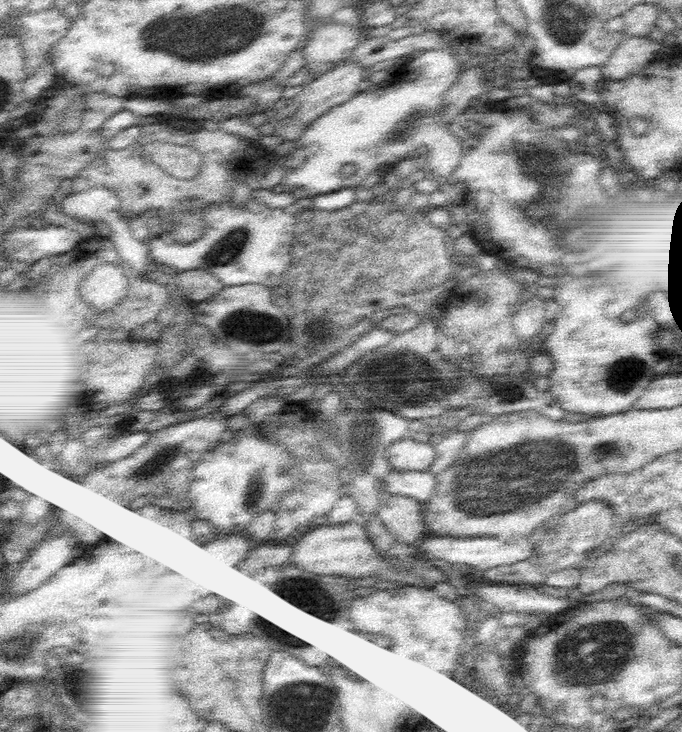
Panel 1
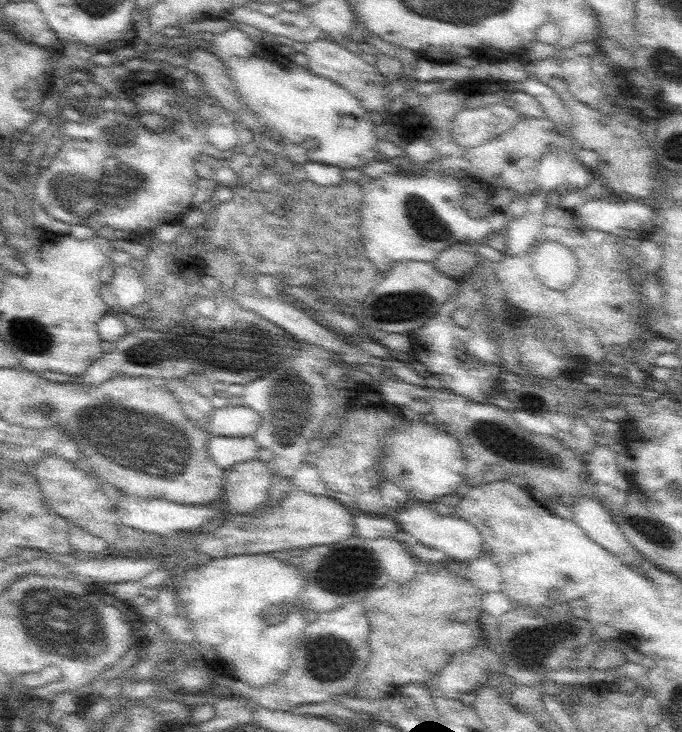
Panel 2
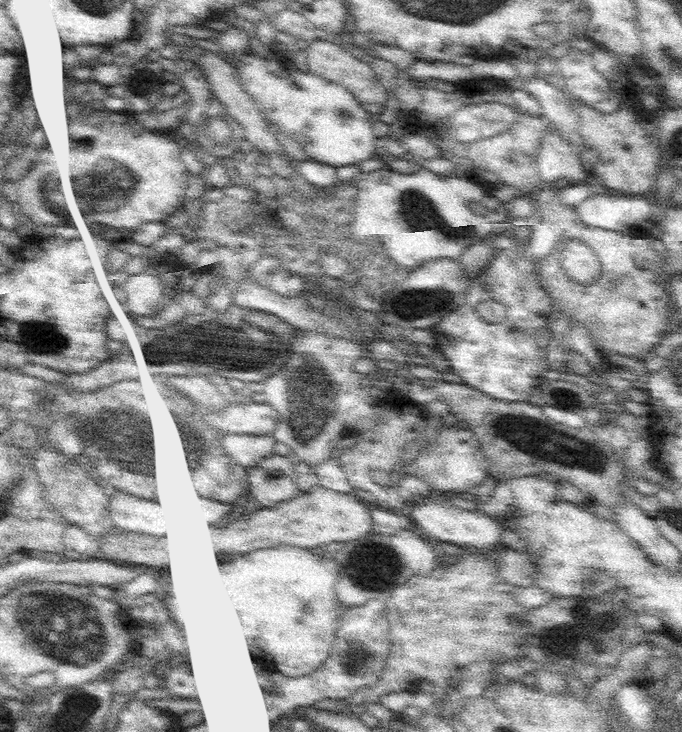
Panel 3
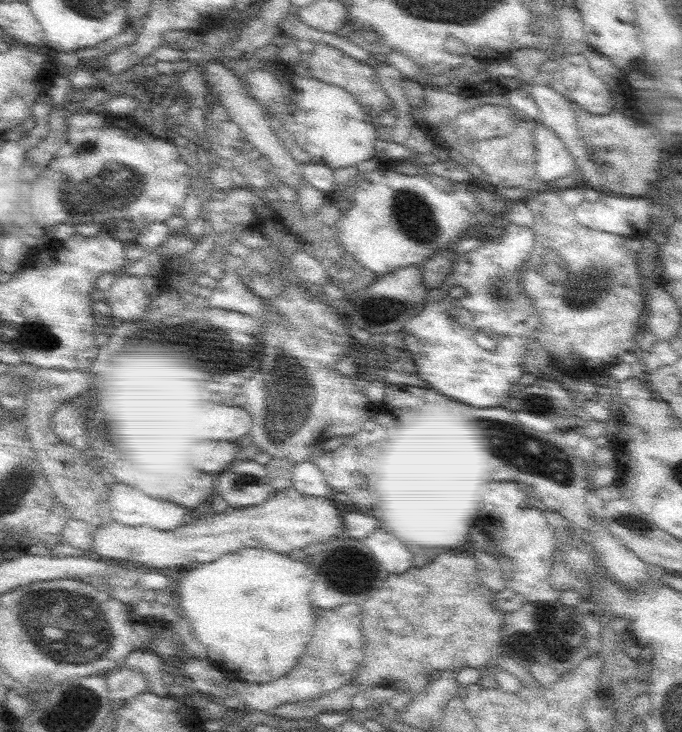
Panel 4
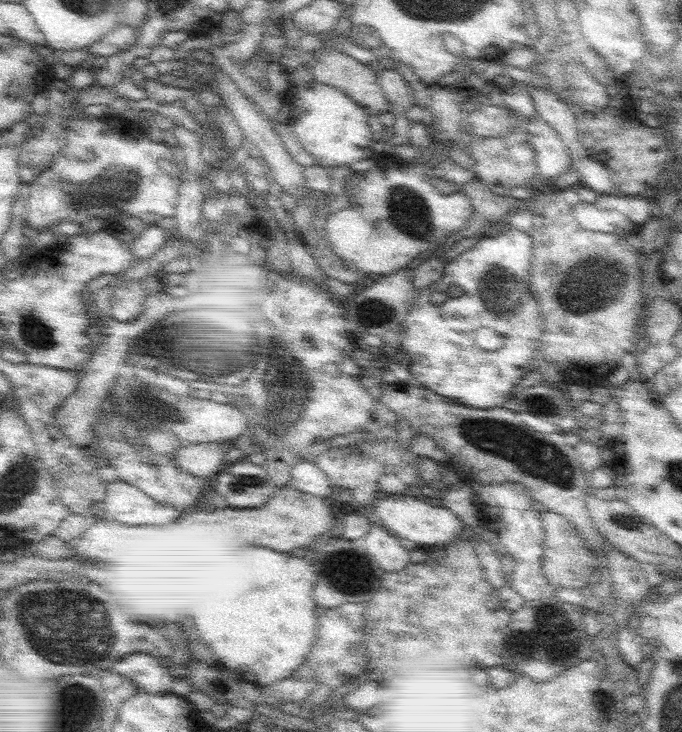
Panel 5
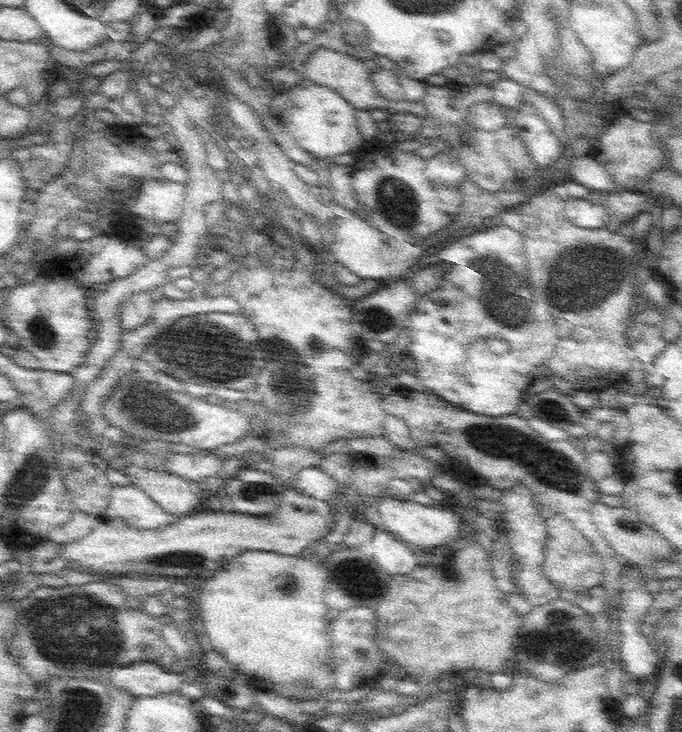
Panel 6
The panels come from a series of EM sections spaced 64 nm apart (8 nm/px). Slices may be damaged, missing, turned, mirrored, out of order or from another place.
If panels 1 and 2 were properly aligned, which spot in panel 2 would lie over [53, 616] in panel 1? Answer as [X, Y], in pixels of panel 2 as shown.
[581, 568]

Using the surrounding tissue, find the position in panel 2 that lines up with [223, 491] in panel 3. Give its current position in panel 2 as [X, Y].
[194, 496]

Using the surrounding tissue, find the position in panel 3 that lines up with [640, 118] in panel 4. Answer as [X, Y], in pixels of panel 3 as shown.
[642, 115]

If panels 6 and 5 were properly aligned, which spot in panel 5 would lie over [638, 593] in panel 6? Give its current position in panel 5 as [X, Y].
[630, 588]

